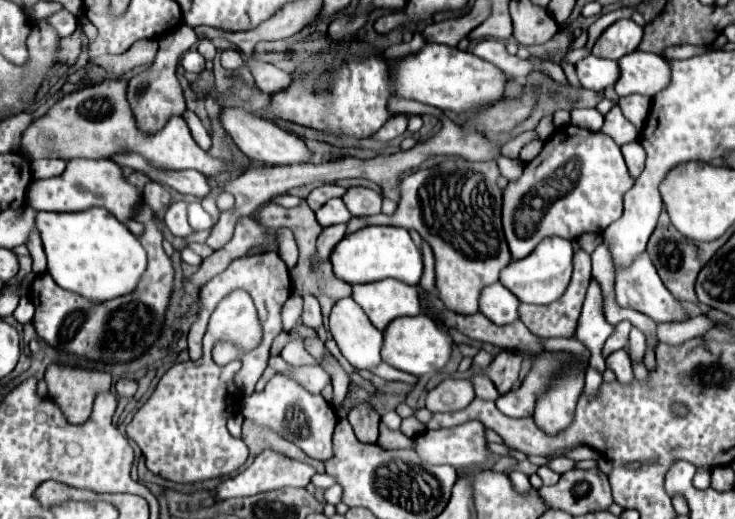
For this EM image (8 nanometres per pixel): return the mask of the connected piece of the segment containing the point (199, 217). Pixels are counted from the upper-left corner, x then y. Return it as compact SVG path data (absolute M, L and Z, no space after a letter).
M199 200L189 202L187 212L189 212L189 224L191 224L191 228L193 228L195 232L201 232L201 230L209 230L209 228L213 228L213 218L203 210L203 206L201 206Z

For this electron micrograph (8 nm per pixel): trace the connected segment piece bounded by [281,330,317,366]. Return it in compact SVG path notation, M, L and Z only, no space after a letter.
M291 330L289 332L291 340L289 344L283 348L281 356L285 362L293 364L293 366L301 366L301 364L317 364L315 358L305 350L305 342L303 342L303 336L297 334L297 330Z

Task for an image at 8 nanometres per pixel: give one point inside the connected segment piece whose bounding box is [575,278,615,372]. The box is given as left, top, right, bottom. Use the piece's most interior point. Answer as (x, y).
(593, 330)

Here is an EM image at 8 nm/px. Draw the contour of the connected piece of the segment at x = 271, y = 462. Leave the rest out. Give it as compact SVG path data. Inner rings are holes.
M263 450L249 468L245 468L243 472L239 472L233 478L225 478L217 484L215 494L219 500L229 500L229 498L243 498L243 496L253 496L253 494L261 494L261 492L269 492L269 490L279 490L279 488L287 488L287 486L295 486L295 488L305 488L311 480L311 476L315 474L315 468L299 462L299 460L291 460L279 452L273 450Z

